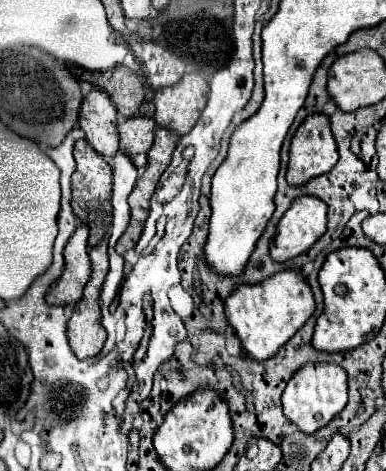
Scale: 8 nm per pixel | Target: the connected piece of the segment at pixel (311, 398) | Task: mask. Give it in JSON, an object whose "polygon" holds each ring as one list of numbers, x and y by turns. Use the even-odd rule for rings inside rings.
{"polygon":[[316,362,302,366,290,380,282,394,284,414,294,422,302,432,314,434,318,428,328,424,348,402,348,374,338,364]]}

